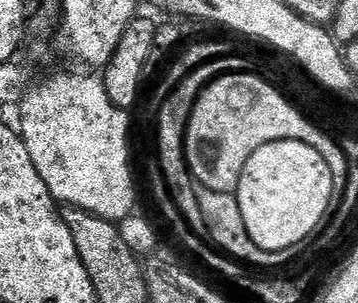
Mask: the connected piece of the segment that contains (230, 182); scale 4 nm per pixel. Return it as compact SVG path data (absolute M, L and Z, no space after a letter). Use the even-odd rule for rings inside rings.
M236 72L229 76L222 76L219 80L213 80L200 94L196 102L196 110L192 110L192 118L186 135L186 161L190 167L190 173L201 187L213 192L237 193L238 183L244 174L244 166L248 166L248 160L260 146L268 146L268 142L280 142L283 140L281 131L272 127L270 121L270 108L258 108L258 95L256 86L260 86L263 77L250 72Z

